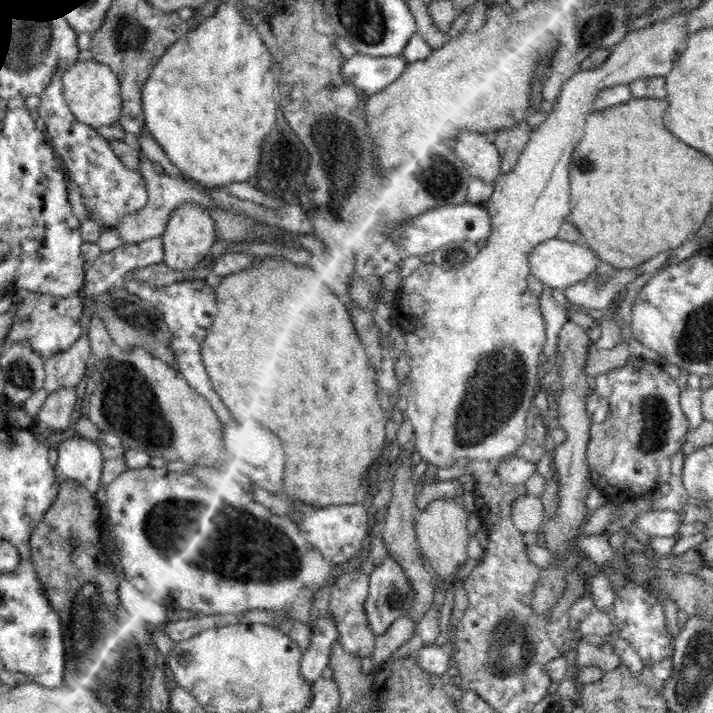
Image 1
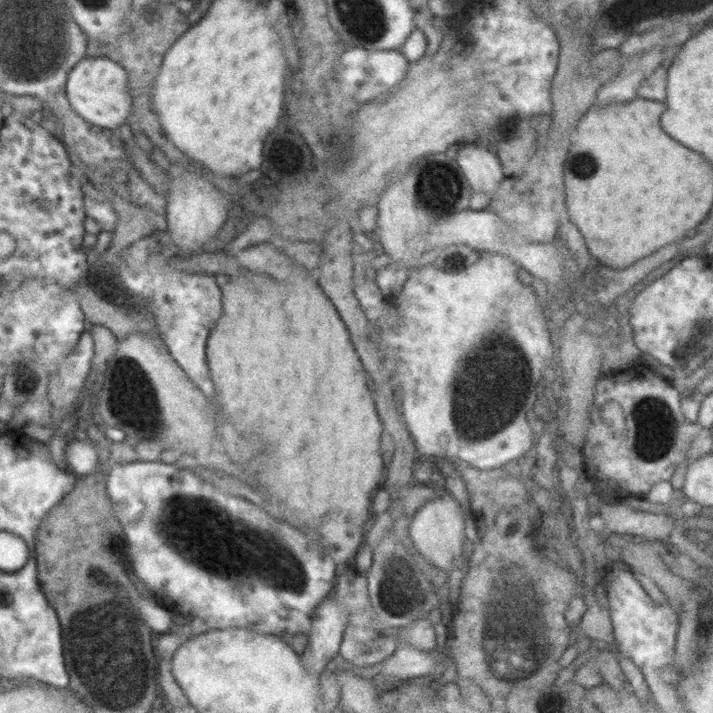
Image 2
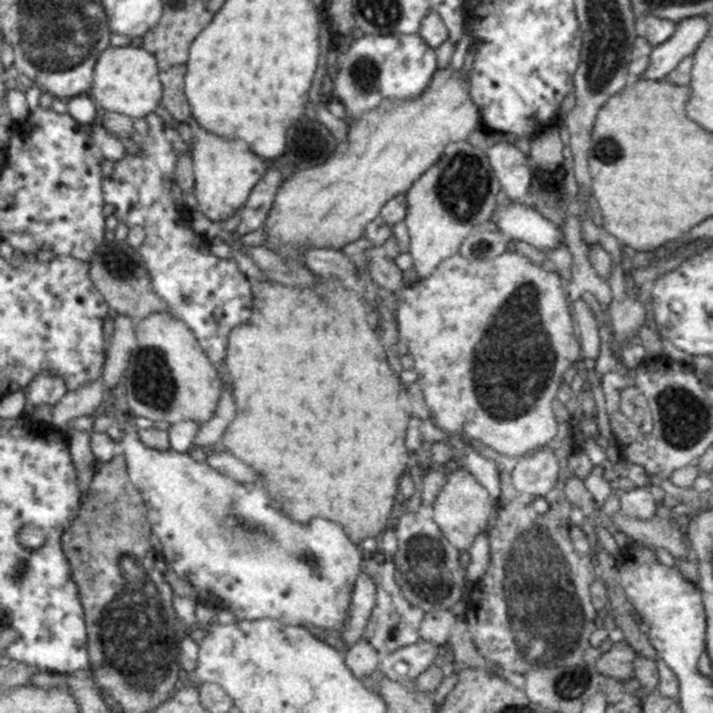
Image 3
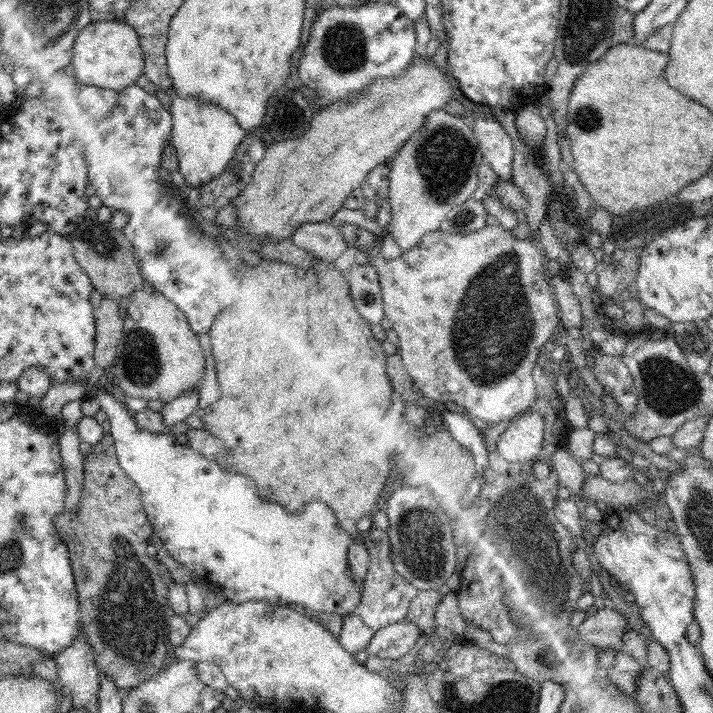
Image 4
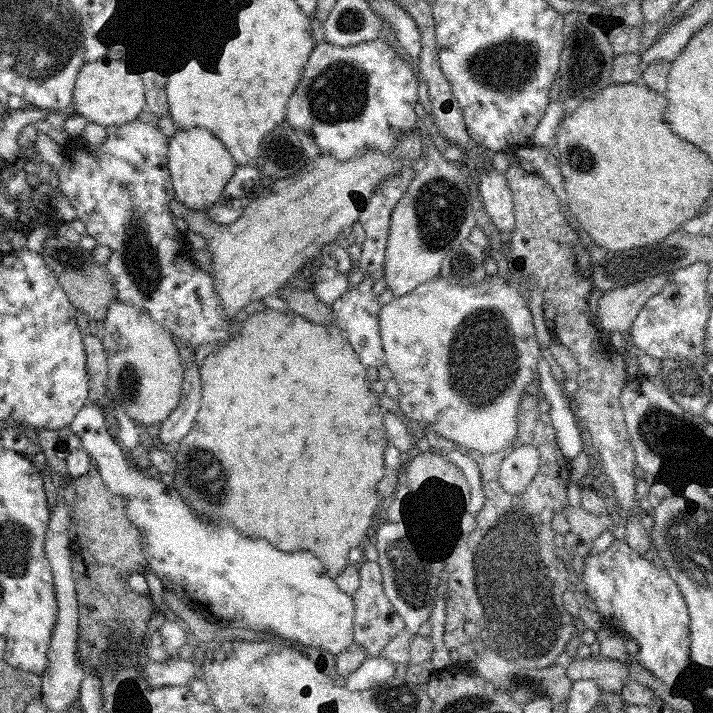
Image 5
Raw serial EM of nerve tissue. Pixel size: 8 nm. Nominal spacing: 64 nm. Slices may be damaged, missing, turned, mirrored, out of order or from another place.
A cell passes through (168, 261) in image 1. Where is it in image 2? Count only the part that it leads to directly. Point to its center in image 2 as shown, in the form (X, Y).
(196, 210)

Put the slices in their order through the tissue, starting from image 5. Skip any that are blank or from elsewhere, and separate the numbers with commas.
5, 4, 3, 2, 1

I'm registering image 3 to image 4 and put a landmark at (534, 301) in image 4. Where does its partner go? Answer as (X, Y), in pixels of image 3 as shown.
(552, 331)

